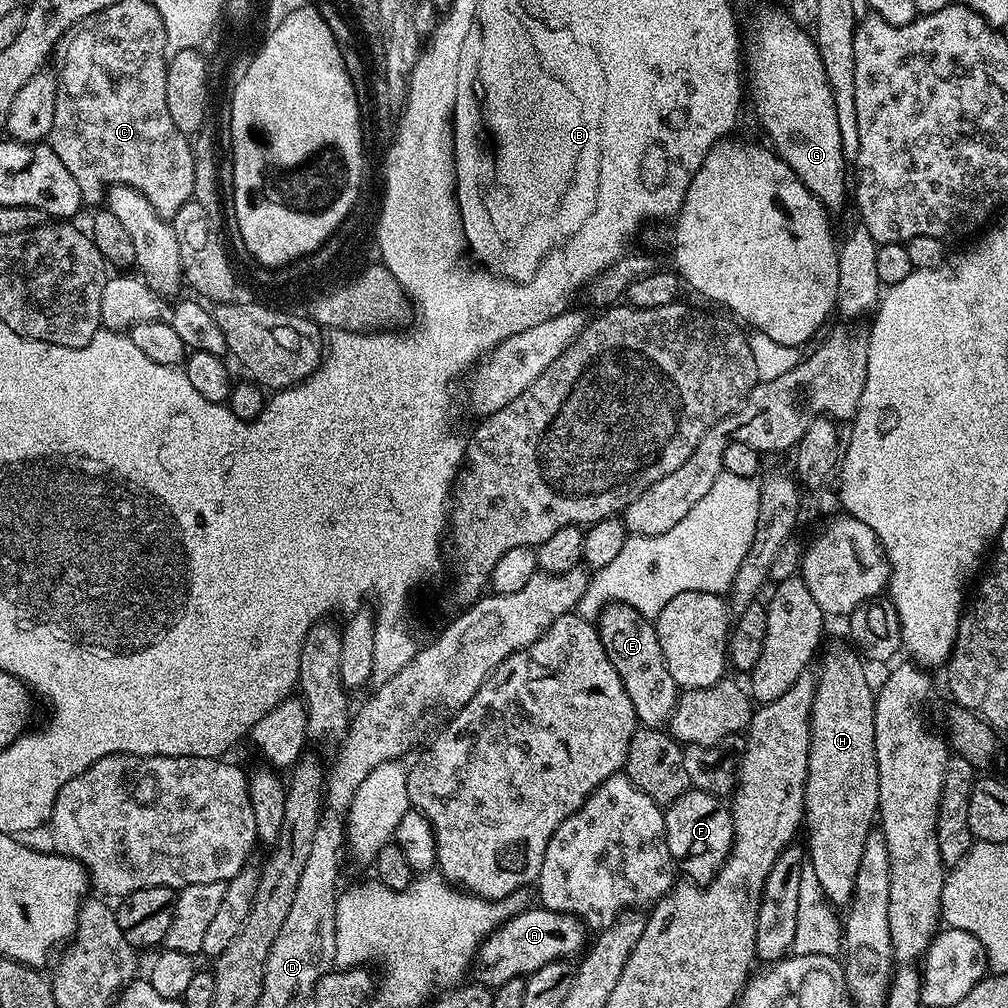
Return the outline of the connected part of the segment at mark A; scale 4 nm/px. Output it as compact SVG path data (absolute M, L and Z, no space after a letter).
M543 906L535 907L513 913L480 944L474 968L477 983L495 988L510 978L525 977L552 961L569 959L585 947L588 928L579 916Z

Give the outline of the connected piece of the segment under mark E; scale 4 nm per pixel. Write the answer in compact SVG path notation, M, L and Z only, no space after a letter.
M609 602L600 610L598 631L610 662L614 662L614 670L618 670L618 674L622 678L622 686L626 686L626 694L630 694L630 702L636 708L637 721L647 728L664 728L671 721L673 712L676 711L678 689L670 674L670 666L666 666L666 658L662 654L662 646L658 642L655 623L628 604Z

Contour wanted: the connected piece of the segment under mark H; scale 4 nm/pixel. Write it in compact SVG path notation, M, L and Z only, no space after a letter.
M832 644L829 648L827 645L818 660L820 672L815 673L816 693L812 703L812 737L804 787L806 832L808 828L806 860L814 866L814 874L818 874L818 886L822 886L824 897L833 906L851 905L854 882L858 874L858 862L862 862L862 846L866 846L868 833L873 831L874 819L880 807L878 762L874 750L876 697L874 688L868 685L868 676L864 673L865 661L858 655L855 647L845 644Z

